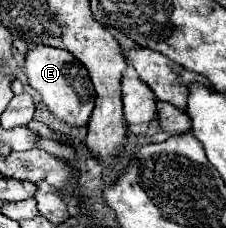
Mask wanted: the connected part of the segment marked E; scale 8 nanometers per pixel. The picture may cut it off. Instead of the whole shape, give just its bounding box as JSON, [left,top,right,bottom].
[25,46,95,126]

